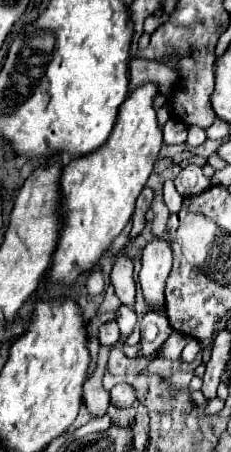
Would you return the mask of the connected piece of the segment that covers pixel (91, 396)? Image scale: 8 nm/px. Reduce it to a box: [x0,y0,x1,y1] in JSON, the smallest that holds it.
[83,347,111,417]

